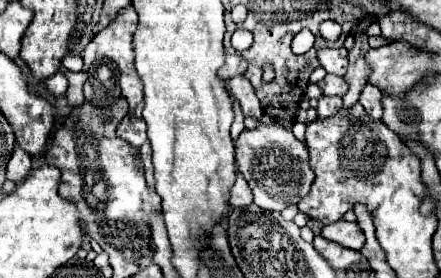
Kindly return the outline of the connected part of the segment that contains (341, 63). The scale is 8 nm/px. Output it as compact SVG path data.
M326 47L326 49L318 51L318 61L326 69L326 73L344 75L346 73L346 65L348 65L346 55L348 55L348 51L344 47L340 47L340 49Z

